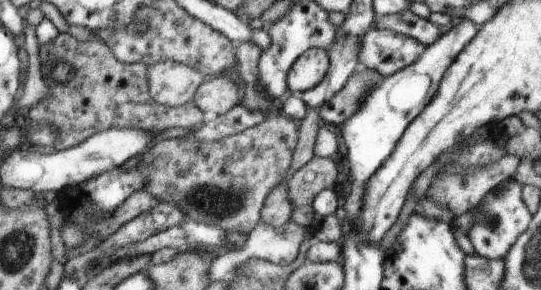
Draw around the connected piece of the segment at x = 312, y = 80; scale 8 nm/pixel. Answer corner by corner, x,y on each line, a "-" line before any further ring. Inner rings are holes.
321,48
308,49
288,71
287,87
299,96
317,87
324,80
328,69
329,53

